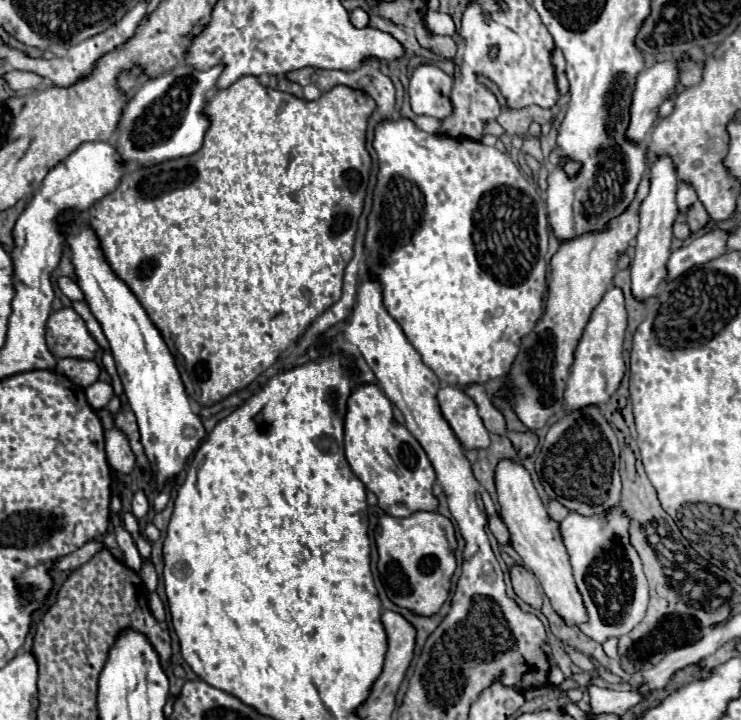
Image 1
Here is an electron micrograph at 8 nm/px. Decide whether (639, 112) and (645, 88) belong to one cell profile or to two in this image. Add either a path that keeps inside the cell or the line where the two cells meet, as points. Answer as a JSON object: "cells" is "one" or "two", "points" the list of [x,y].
{"cells":"one","points":[[642,100]]}

